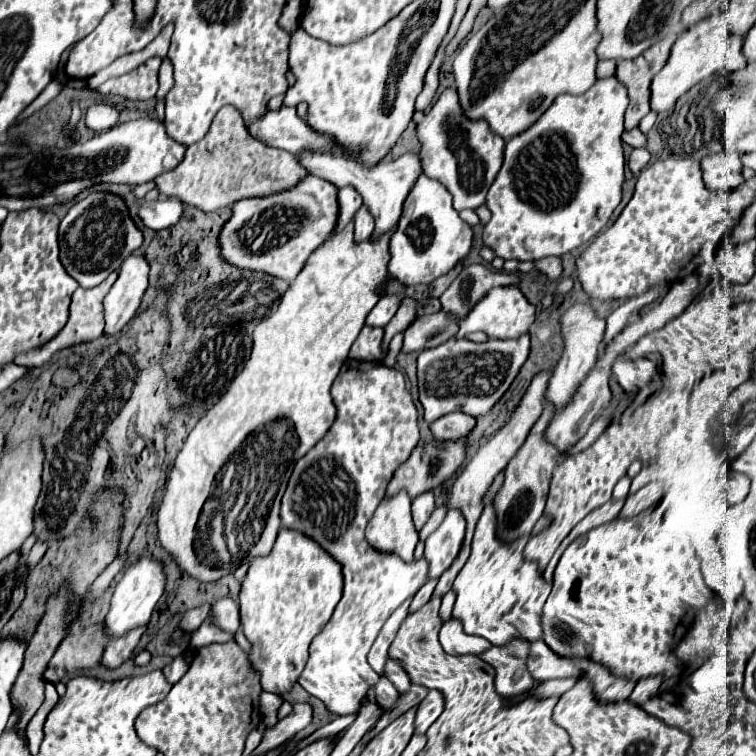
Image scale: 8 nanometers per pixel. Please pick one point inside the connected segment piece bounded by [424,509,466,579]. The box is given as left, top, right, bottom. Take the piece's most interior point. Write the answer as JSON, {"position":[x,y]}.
{"position":[442,546]}

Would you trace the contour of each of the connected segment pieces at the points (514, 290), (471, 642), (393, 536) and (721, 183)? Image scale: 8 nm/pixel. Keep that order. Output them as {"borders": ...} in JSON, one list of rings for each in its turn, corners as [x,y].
{"borders":[[[[516,285],[496,287],[490,289],[464,317],[458,317],[456,321],[460,321],[458,337],[466,337],[472,331],[486,331],[492,339],[514,339],[528,333],[530,325],[534,323],[534,305],[530,305]]],[[[450,617],[450,619],[442,625],[440,643],[442,643],[444,651],[450,655],[480,655],[492,647],[492,645],[488,645],[488,641],[484,641],[482,637],[464,633],[460,621],[454,621],[454,617]]],[[[396,493],[396,497],[384,497],[366,527],[368,543],[380,551],[394,551],[404,561],[412,561],[414,547],[418,543],[418,531],[412,525],[410,515],[412,499],[408,493]]],[[[720,151],[702,159],[704,183],[714,191],[728,191],[744,181],[742,163],[736,151]]]]}

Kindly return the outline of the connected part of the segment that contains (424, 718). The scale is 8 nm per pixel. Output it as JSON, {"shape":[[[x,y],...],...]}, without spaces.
{"shape":[[[436,689],[428,691],[426,699],[418,705],[418,711],[416,711],[416,733],[424,735],[428,727],[440,717],[442,709],[444,709],[444,695]]]}

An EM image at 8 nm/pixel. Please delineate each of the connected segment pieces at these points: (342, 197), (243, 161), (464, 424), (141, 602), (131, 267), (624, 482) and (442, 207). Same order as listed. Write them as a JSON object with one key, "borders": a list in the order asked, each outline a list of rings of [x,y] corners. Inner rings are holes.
{"borders":[[[[344,187],[338,191],[338,201],[340,201],[340,217],[336,223],[336,229],[332,231],[332,235],[336,235],[340,229],[344,229],[344,225],[348,225],[354,217],[354,213],[362,207],[362,197],[360,193],[353,187]]],[[[228,105],[216,113],[206,137],[188,147],[184,161],[176,169],[158,175],[154,181],[162,197],[178,197],[186,205],[194,205],[202,211],[216,211],[240,199],[288,191],[308,175],[298,157],[248,137],[238,109]]],[[[456,411],[456,413],[448,413],[440,419],[436,419],[434,423],[430,423],[430,431],[436,439],[452,439],[454,441],[454,439],[468,435],[472,431],[474,423],[476,423],[476,419],[472,419],[470,415]]],[[[142,557],[138,563],[128,567],[124,577],[118,581],[116,591],[112,595],[110,611],[104,619],[104,633],[110,639],[116,639],[116,637],[122,637],[122,635],[126,635],[128,631],[132,631],[136,627],[146,625],[150,621],[150,615],[152,615],[162,591],[164,591],[164,583],[166,583],[166,577],[162,573],[162,565],[154,559]]],[[[130,255],[120,269],[116,283],[104,297],[106,329],[104,335],[120,333],[136,315],[148,285],[148,263],[142,255]]],[[[626,475],[626,477],[622,477],[618,483],[616,483],[616,487],[614,487],[614,493],[612,493],[612,499],[616,499],[616,501],[620,501],[620,499],[624,499],[626,495],[628,495],[628,491],[630,491],[630,477]]],[[[424,173],[410,189],[398,229],[390,237],[390,263],[388,273],[400,279],[404,285],[430,285],[440,275],[448,273],[472,245],[472,229],[462,221],[452,207],[452,195],[438,181],[428,179]]]]}

